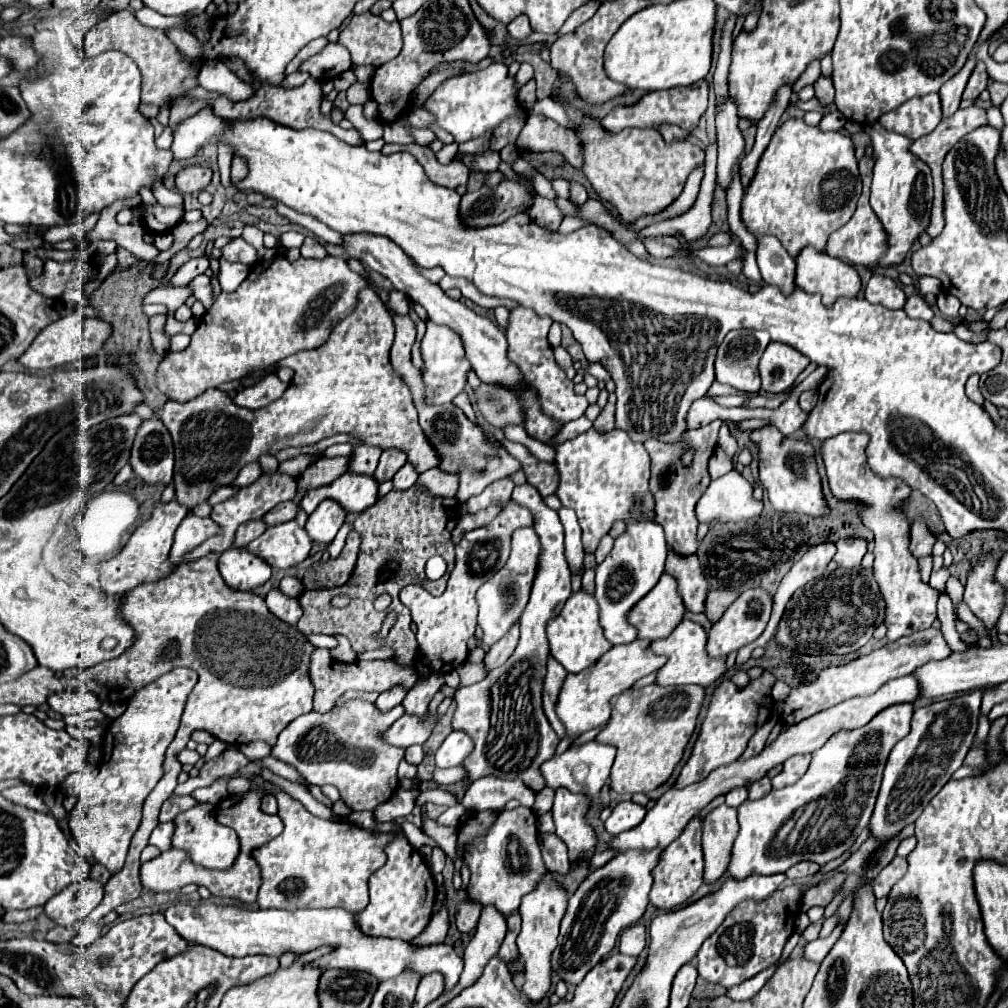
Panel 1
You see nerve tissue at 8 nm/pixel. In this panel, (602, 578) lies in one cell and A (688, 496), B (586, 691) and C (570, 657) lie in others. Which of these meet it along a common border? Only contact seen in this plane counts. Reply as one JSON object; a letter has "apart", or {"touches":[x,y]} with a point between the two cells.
{"A":{"touches":[663,532]},"B":{"touches":[625,643]},"C":{"touches":[599,621]}}

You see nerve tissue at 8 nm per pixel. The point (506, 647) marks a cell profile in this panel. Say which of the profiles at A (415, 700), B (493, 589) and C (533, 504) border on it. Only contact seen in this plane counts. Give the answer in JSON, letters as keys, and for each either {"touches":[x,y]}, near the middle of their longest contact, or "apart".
{"A":"apart","B":{"touches":[503,635]},"C":{"touches":[512,652]}}

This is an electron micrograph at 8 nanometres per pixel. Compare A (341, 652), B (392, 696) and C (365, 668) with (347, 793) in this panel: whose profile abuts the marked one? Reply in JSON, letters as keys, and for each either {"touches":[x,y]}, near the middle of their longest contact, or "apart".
{"A":"apart","B":{"touches":[385,711]},"C":{"touches":[324,712]}}

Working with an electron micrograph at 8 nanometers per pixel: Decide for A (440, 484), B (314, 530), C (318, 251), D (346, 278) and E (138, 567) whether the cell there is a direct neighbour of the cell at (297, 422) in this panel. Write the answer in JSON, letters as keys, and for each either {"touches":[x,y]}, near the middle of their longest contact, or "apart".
{"A":{"touches":[429,469]},"B":"apart","C":"apart","D":{"touches":[330,332]},"E":{"touches":[182,503]}}

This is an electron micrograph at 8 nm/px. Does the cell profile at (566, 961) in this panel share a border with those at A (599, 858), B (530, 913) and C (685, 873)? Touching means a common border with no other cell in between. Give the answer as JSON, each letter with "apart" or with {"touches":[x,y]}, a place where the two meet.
{"A":{"touches":[604,864]},"B":{"touches":[557,935]},"C":{"touches":[653,877]}}

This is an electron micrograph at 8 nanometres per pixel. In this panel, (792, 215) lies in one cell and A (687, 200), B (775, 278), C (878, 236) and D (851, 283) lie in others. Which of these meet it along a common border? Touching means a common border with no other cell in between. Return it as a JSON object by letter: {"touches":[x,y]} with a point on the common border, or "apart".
{"A":"apart","B":{"touches":[780,243]},"C":{"touches":[854,210]},"D":{"touches":[808,246]}}

